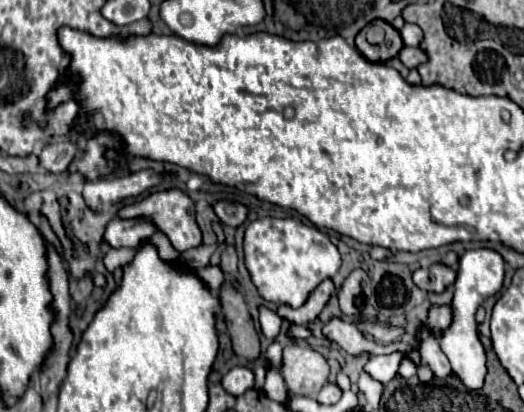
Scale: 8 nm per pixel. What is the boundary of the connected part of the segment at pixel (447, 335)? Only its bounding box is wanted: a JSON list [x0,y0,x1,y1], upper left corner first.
[440,248,504,390]

